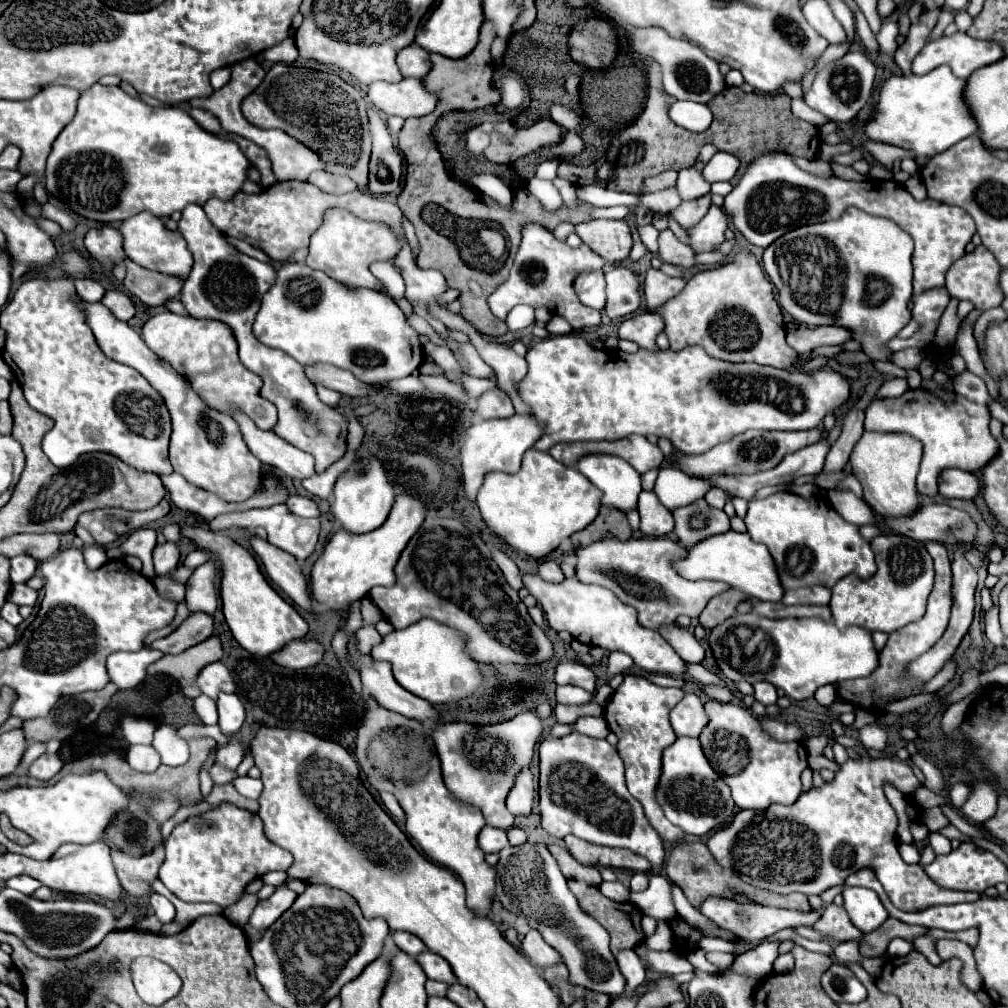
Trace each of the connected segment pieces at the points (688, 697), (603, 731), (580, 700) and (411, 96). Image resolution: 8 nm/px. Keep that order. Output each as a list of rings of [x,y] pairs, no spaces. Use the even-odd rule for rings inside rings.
[[[685,694],[685,698],[671,710],[669,720],[677,736],[699,736],[709,722],[697,694]]]
[[[583,716],[575,722],[573,726],[577,732],[585,734],[585,736],[593,736],[593,738],[605,738],[609,734],[609,726],[605,722],[603,716],[595,718],[595,716]]]
[[[557,686],[556,700],[559,704],[585,704],[593,700],[593,694],[579,686]]]
[[[403,78],[397,84],[373,82],[367,96],[371,104],[387,116],[425,116],[437,106],[437,94],[429,92],[419,78]]]

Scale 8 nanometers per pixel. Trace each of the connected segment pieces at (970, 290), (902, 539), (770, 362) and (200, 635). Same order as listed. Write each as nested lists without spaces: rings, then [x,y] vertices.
[[[977,246],[947,270],[949,294],[959,300],[971,300],[979,310],[999,306],[1005,298],[999,288],[999,272],[1001,266],[993,252],[985,246]]]
[[[881,534],[871,540],[871,548],[877,560],[877,574],[869,580],[857,576],[841,578],[833,588],[831,612],[833,620],[847,626],[861,626],[867,632],[895,632],[909,622],[919,620],[925,614],[925,600],[933,588],[933,560],[925,550],[925,544],[903,534]]]
[[[741,252],[731,262],[715,270],[705,270],[705,272],[695,274],[687,282],[681,294],[661,304],[653,312],[663,318],[665,322],[663,332],[667,334],[673,350],[681,350],[689,344],[699,344],[713,358],[729,360],[729,362],[757,362],[757,364],[767,364],[767,366],[777,366],[777,368],[791,368],[791,366],[801,364],[801,356],[785,342],[783,314],[781,314],[779,304],[775,302],[773,284],[765,278],[757,258],[751,252]]]
[[[193,612],[173,634],[155,640],[151,648],[157,648],[165,654],[181,654],[187,648],[207,640],[211,634],[213,634],[213,616],[205,612]]]

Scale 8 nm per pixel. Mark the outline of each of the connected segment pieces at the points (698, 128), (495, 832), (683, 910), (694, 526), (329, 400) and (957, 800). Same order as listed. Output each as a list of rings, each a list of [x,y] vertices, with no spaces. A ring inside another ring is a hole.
[[[679,100],[671,106],[669,116],[675,124],[693,132],[702,132],[709,128],[713,115],[707,104]]]
[[[485,826],[479,834],[479,846],[483,852],[491,854],[491,852],[499,852],[509,844],[507,840],[507,832],[501,828],[493,828],[493,826]]]
[[[679,886],[673,888],[673,900],[675,900],[675,906],[677,906],[679,916],[681,916],[687,924],[691,924],[691,926],[695,926],[695,928],[701,928],[701,930],[707,932],[707,934],[711,934],[711,932],[717,928],[711,920],[707,920],[705,916],[701,916],[701,912],[689,904],[689,900],[685,898],[685,894],[683,894],[683,890],[681,890]]]
[[[699,498],[687,506],[675,508],[673,516],[675,516],[673,532],[683,546],[695,544],[697,540],[703,540],[705,536],[731,530],[729,516],[723,510],[709,506],[705,498]]]
[[[317,386],[317,392],[319,392],[319,398],[321,398],[325,404],[331,404],[331,406],[337,406],[339,400],[343,398],[341,392],[335,392],[335,390],[329,390],[329,388],[323,388],[323,386]]]
[[[959,784],[955,790],[949,790],[949,798],[951,798],[951,804],[955,806],[955,808],[961,808],[963,804],[965,804],[965,800],[967,800],[967,796],[971,794],[971,788],[969,786],[965,786],[965,784]]]

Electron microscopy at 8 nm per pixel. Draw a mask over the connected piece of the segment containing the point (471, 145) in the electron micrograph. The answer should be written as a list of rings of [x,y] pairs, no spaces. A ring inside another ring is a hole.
[[[475,126],[475,128],[471,128],[471,130],[467,132],[467,150],[469,150],[471,154],[481,156],[487,146],[489,146],[489,134],[483,132],[479,126]]]

